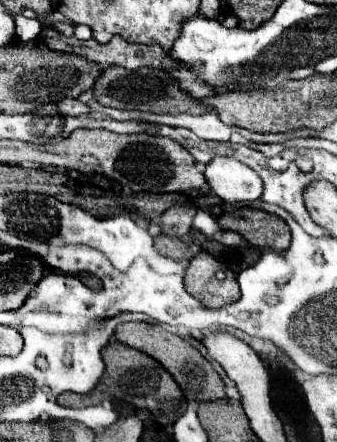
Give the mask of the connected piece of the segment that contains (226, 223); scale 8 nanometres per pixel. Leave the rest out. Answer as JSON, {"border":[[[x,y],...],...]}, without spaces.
{"border":[[[241,207],[225,213],[217,219],[221,229],[231,229],[241,233],[251,245],[265,247],[265,249],[285,249],[289,245],[289,227],[281,217],[275,217],[271,213],[251,209],[249,219],[241,217]]]}

